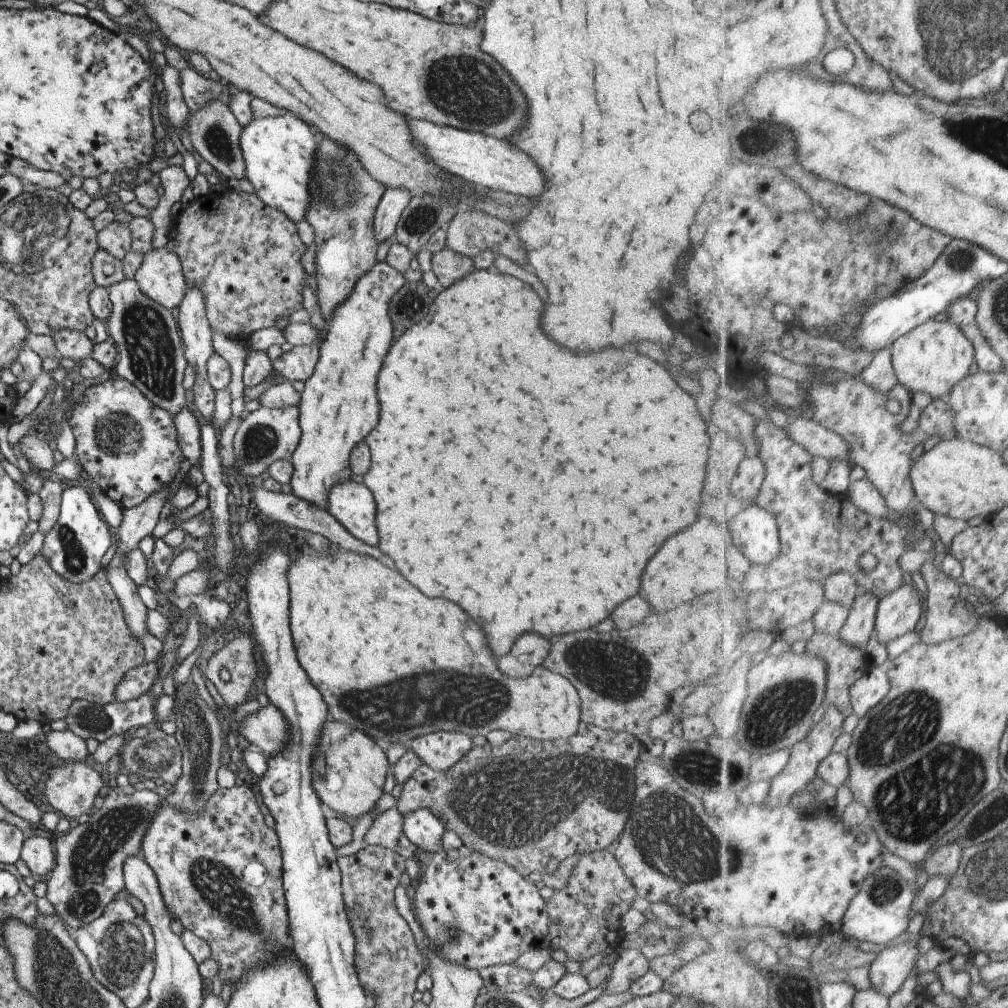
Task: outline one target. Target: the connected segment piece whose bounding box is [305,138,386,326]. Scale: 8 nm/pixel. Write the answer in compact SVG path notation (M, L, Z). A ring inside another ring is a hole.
M327 138L317 140L309 178L309 208L305 220L314 230L316 296L326 326L335 306L345 302L355 282L373 266L378 248L373 236L373 216L386 187L370 178L351 152L335 146Z

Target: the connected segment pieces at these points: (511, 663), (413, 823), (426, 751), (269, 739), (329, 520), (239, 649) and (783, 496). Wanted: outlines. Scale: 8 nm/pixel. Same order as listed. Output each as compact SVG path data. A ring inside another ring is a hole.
M535 632L521 634L509 652L499 658L499 672L509 678L526 678L537 666L544 663L549 646L549 640L541 638Z
M419 808L419 810L407 812L405 816L402 816L402 834L407 838L409 844L413 844L415 852L423 852L426 855L437 852L441 849L441 837L444 831L444 826L427 808Z
M434 731L416 737L407 747L431 770L447 770L473 746L464 733Z
M267 705L253 714L245 714L239 722L233 724L237 734L243 737L251 748L256 749L265 758L273 756L285 740L285 718Z
M249 482L243 485L245 500L253 500L257 509L266 516L271 522L283 523L283 526L298 531L309 531L310 533L316 533L317 535L323 536L327 539L333 547L341 546L344 550L351 550L351 552L357 552L357 554L363 554L363 556L371 556L371 558L381 558L383 554L379 552L377 546L367 546L359 540L355 540L333 516L330 516L327 511L305 502L301 498L295 496L295 494L283 494L282 492L269 492L265 490L263 486L255 487L250 485Z
M249 635L230 636L227 638L227 644L223 648L217 649L217 652L206 663L202 669L204 676L213 684L217 693L221 696L223 702L225 702L225 705L229 706L231 710L253 698L253 694L255 693L253 684L255 684L255 679L258 678L261 672L259 672L253 642L251 642ZM219 670L226 670L229 673L230 677L227 682L221 681Z
M759 413L754 425L753 436L759 442L759 456L767 466L766 478L756 502L773 514L781 528L783 542L781 562L775 562L779 580L773 582L773 586L793 586L795 582L803 580L817 580L824 584L828 576L840 571L853 574L862 589L879 596L880 600L903 586L907 575L899 566L899 556L925 537L925 530L921 524L903 528L897 518L907 514L913 516L914 506L906 510L893 509L885 518L870 516L857 508L847 494L829 494L815 484L809 468L813 464L813 456L803 446L793 442L787 431L777 428ZM867 552L877 558L877 565L871 572L864 573L859 560Z

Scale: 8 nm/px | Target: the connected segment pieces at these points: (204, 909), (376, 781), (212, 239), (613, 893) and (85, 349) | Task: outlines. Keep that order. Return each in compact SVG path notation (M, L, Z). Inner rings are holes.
M238 782L233 788L218 787L205 802L205 808L201 814L185 814L173 806L169 806L166 801L159 804L159 810L155 810L153 818L149 820L149 828L145 830L141 844L139 844L140 853L144 862L151 868L155 880L157 880L157 888L161 894L161 900L169 914L170 918L177 919L184 930L191 932L196 938L203 940L211 950L210 959L217 962L219 972L217 978L221 979L222 984L229 984L230 987L235 986L235 982L241 978L243 970L247 968L259 968L263 966L263 962L277 958L281 952L287 954L287 948L292 941L288 935L288 919L286 916L286 903L283 896L281 882L281 856L275 832L265 826L259 806L255 802L255 796L252 790Z
M327 720L321 726L309 767L311 786L319 801L335 814L350 818L362 816L371 810L381 796L385 774L389 770L382 745L361 730L353 730L335 720Z
M227 189L221 193L212 193L204 195L203 197L195 197L193 202L187 202L184 204L174 220L171 222L169 228L167 243L164 248L167 248L169 252L175 252L177 258L179 258L179 264L181 264L181 271L185 278L186 286L195 286L201 290L203 294L203 302L205 302L205 311L207 312L207 321L209 322L210 332L221 332L227 339L245 341L256 330L273 327L273 324L279 320L279 318L287 318L296 310L302 309L301 306L301 292L305 285L306 274L299 262L303 252L305 252L306 246L299 239L297 230L294 223L275 208L266 206L254 193L247 194L245 192L235 192L232 189Z
M610 850L581 853L567 884L544 900L550 915L545 946L565 952L569 961L575 960L580 965L597 953L618 952L624 936L619 928L621 916L633 907L635 896L636 890L621 872Z
M57 327L57 332L51 336L59 356L71 358L79 363L90 357L94 343L86 338L81 332L70 330L68 327Z

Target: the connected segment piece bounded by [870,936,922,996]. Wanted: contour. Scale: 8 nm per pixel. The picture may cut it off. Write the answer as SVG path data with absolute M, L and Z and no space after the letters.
M910 936L907 942L881 950L870 964L873 989L886 996L899 992L905 984L906 976L909 978L915 962L921 955L913 936Z

